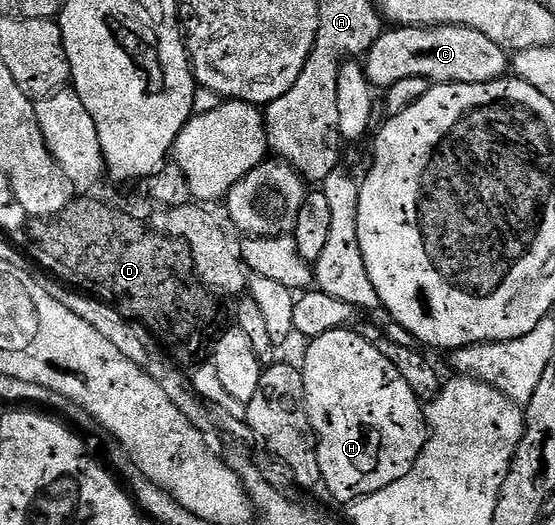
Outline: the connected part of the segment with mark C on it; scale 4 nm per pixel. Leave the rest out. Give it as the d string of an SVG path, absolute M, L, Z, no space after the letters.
M400 27L382 30L379 41L363 57L365 75L374 88L387 89L399 81L427 79L430 84L486 83L506 78L511 67L510 56L495 41L466 27Z

